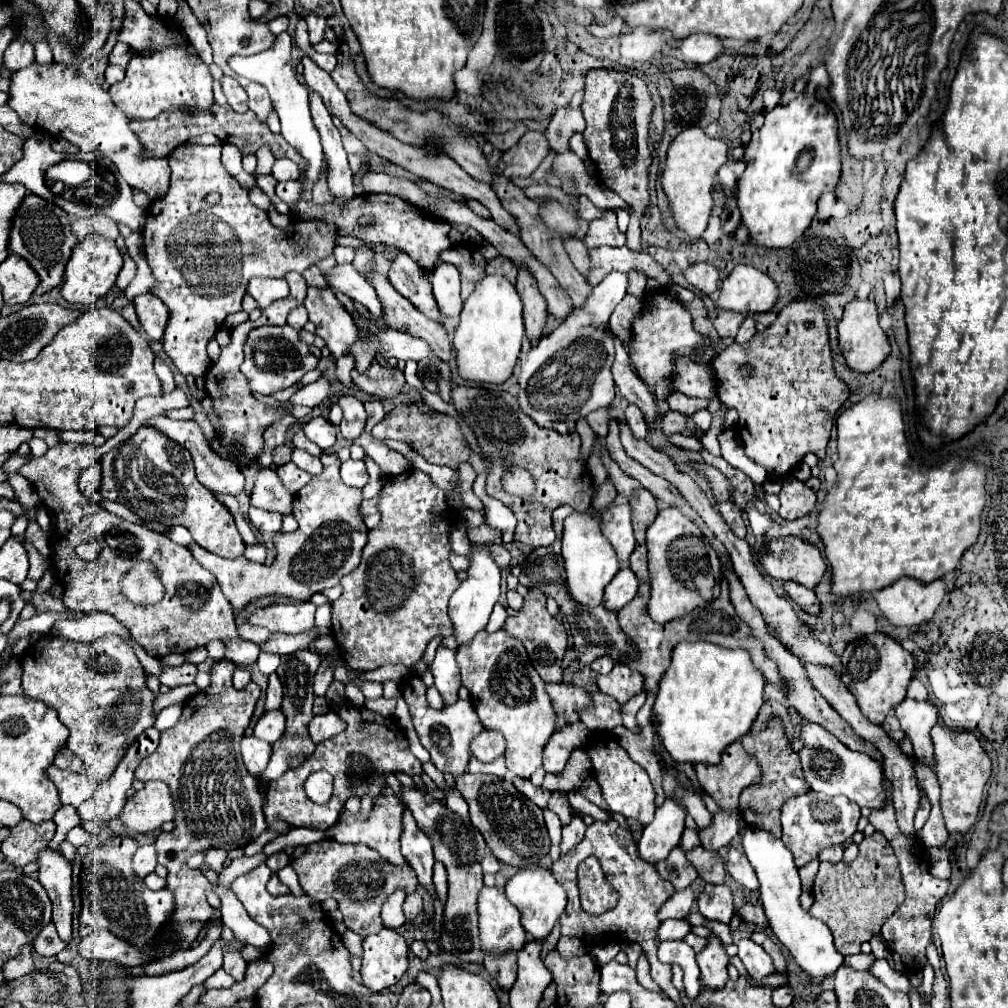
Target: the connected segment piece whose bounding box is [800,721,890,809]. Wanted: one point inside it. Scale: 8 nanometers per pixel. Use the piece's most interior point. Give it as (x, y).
(829, 767)

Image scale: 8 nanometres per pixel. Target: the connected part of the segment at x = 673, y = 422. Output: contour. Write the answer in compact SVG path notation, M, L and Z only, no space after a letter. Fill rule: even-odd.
M668 411L664 417L662 417L662 431L664 433L684 433L686 431L686 421L688 417L682 415L682 413L676 413L676 411Z

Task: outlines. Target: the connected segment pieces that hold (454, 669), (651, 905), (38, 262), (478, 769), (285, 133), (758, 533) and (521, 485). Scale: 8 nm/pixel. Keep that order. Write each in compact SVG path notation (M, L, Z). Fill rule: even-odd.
M438 647L436 659L430 665L430 671L434 675L434 685L440 691L444 699L444 707L458 701L458 689L460 689L460 671L456 663L456 651L448 647Z
M594 821L584 835L584 841L580 845L576 845L568 855L562 855L554 865L552 871L556 875L556 879L560 879L560 885L564 887L566 895L568 895L568 905L564 909L564 915L560 917L560 925L562 925L562 935L568 937L578 937L582 941L594 943L594 941L602 941L602 939L614 939L614 941L630 941L630 943L640 943L640 947L646 951L648 961L650 961L650 973L652 979L660 985L660 989L674 1001L674 1003L682 1004L682 997L678 993L678 989L672 985L672 967L664 965L658 961L656 957L656 931L660 927L660 921L656 919L658 909L662 907L662 903L674 893L672 883L668 883L666 879L662 879L656 871L654 865L646 863L640 859L638 855L638 845L636 839L632 837L632 833L624 827L620 827L616 821ZM586 857L596 857L600 861L600 867L608 879L608 883L616 889L618 893L618 903L612 911L604 911L604 915L588 915L582 907L580 907L580 899L578 899L578 887L576 887L576 867L580 861L584 861Z
M28 193L20 207L16 209L16 215L12 219L12 229L10 229L10 251L20 255L22 259L28 261L28 265L38 273L40 285L36 287L36 295L44 295L58 287L64 279L64 267L72 255L74 245L78 239L74 237L68 221L68 213L56 207L54 203L48 203L46 199L40 199L38 195Z
M502 755L501 758L496 759L492 763L480 763L476 757L472 757L472 759L470 759L470 767L468 767L468 771L474 774L491 774L498 775L498 777L504 777L507 772L505 757Z
M278 37L276 43L272 43L272 47L268 51L256 53L252 57L236 57L230 59L230 67L250 79L256 81L260 85L264 85L270 93L272 99L272 107L276 109L276 113L280 115L280 125L282 125L282 137L296 147L296 151L308 161L306 169L300 169L300 181L302 181L302 189L304 189L304 199L312 201L312 187L320 175L320 167L324 161L324 151L322 151L322 143L318 137L318 131L312 125L312 117L310 117L310 107L308 107L308 87L300 83L296 67L292 63L292 37Z
M748 511L748 519L750 519L750 527L754 531L754 537L758 543L764 541L764 533L768 531L768 527L772 525L772 517L768 513L758 513L758 511Z
M512 467L504 475L504 489L510 495L520 495L520 497L532 497L534 495L534 479L528 471Z

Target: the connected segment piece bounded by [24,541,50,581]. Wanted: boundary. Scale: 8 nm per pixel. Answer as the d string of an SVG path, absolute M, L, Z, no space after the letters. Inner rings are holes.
M24 541L24 547L28 549L28 557L30 557L30 571L28 571L28 579L32 579L32 581L40 581L42 575L50 569L50 565L48 565L46 557L42 557L38 551L34 551L34 547L32 547L28 541Z

